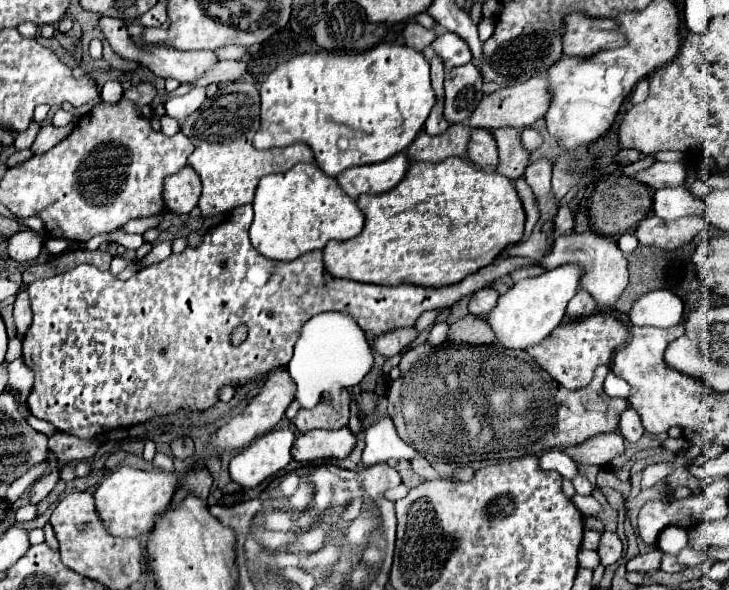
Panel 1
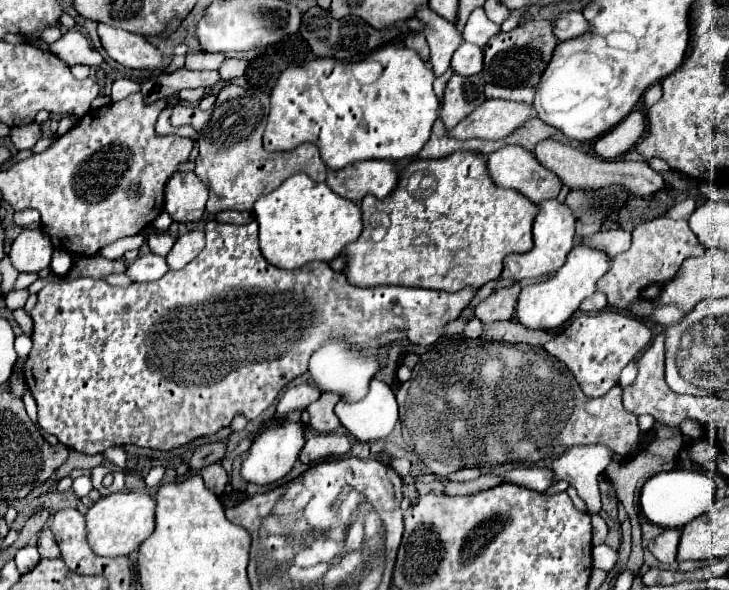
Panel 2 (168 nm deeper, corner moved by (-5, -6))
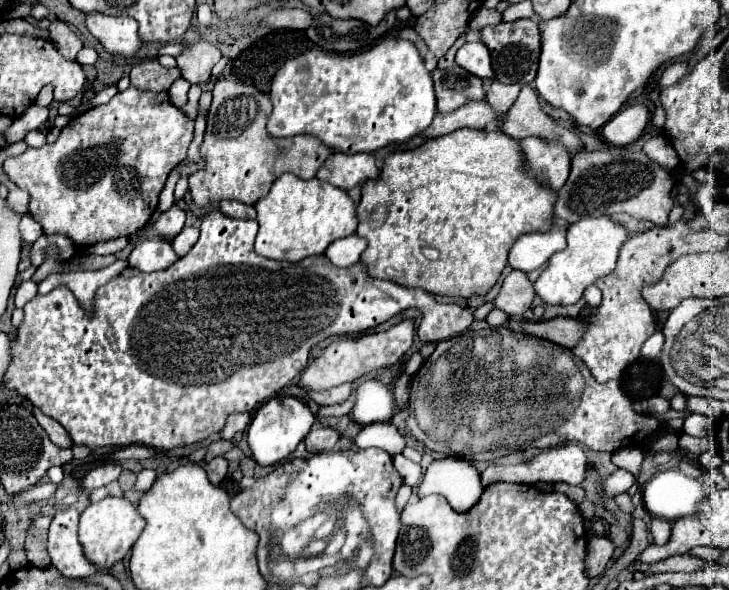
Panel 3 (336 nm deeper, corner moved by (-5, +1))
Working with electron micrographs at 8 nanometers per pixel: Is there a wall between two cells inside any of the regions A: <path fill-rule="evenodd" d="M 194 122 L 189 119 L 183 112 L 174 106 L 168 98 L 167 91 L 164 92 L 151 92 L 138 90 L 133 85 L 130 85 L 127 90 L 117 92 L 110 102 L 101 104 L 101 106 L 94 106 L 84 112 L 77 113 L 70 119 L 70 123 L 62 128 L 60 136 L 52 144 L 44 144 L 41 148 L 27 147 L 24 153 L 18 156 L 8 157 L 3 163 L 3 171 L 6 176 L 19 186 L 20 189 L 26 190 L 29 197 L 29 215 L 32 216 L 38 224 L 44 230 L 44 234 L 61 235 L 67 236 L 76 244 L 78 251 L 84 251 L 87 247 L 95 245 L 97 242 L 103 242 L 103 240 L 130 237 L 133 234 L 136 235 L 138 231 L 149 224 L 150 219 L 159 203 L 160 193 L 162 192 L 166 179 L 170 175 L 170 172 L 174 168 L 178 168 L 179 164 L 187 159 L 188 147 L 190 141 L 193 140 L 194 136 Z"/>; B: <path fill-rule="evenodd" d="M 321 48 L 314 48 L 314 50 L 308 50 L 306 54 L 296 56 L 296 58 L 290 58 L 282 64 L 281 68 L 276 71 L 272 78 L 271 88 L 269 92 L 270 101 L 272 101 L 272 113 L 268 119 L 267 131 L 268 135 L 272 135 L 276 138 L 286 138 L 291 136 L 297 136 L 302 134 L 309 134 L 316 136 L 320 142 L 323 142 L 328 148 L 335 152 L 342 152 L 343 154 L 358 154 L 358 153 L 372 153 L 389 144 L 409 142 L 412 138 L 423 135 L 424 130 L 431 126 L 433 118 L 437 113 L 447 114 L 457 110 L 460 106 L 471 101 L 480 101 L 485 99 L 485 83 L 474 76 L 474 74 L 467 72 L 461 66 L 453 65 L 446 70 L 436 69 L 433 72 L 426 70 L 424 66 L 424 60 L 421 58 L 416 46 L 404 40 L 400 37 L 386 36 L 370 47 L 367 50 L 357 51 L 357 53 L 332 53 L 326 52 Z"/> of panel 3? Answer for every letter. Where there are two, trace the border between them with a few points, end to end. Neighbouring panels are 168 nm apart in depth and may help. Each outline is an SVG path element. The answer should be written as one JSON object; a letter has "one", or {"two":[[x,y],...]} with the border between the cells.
{"A":"one","B":{"two":[[431,73],[434,93],[437,112]]}}

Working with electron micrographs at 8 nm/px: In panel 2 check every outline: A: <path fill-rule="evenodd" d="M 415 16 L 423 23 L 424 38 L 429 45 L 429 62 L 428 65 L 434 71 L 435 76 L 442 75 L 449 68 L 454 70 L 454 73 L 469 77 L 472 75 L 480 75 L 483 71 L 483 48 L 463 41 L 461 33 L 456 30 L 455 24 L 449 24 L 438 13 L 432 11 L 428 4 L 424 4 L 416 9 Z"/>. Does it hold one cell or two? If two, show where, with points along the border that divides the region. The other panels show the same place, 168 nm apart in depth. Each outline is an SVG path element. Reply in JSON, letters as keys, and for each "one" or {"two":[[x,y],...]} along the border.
{"A":{"two":[[463,41],[451,56],[451,67]]}}

